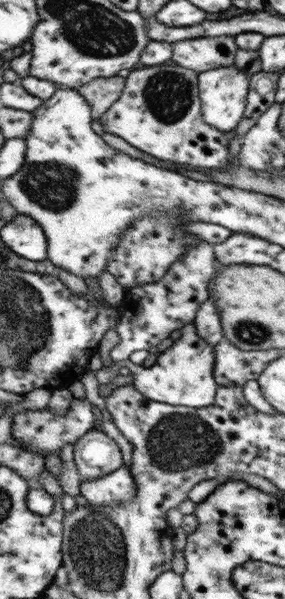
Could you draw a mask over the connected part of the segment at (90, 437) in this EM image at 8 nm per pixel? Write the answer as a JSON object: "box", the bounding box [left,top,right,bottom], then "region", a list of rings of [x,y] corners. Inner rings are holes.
{"box":[72,430,123,480],"region":[[[88,430],[73,443],[72,458],[81,480],[94,479],[123,465],[116,443],[101,430]]]}

